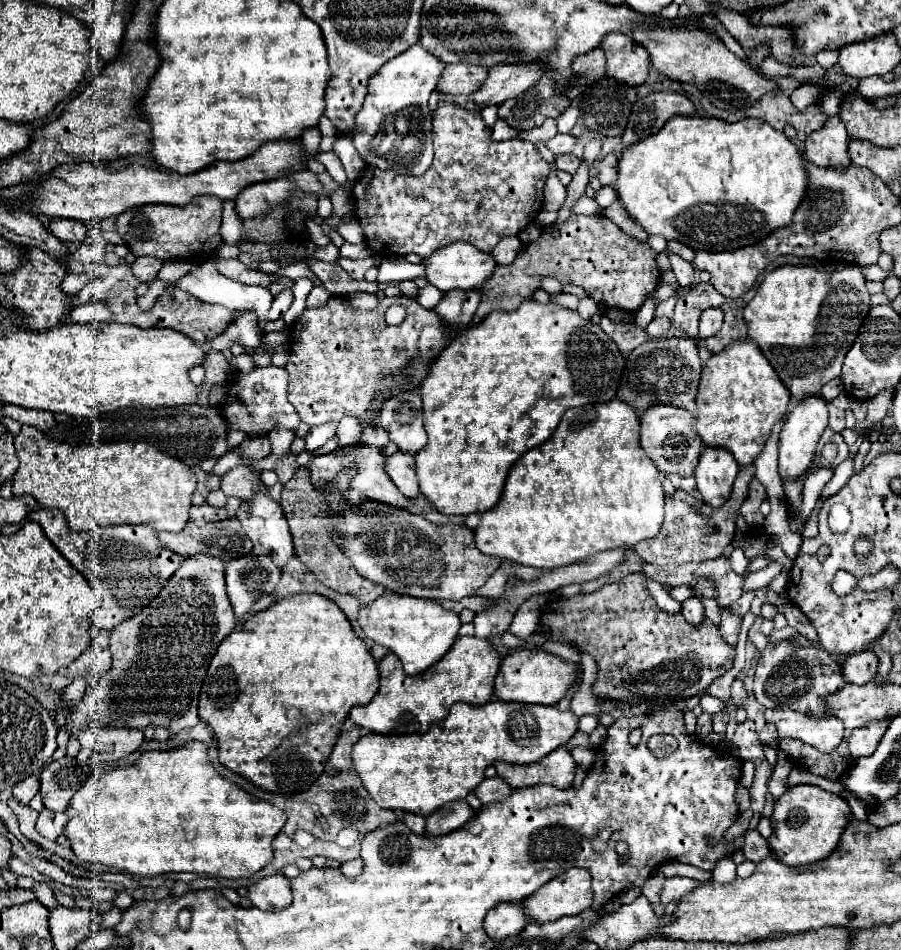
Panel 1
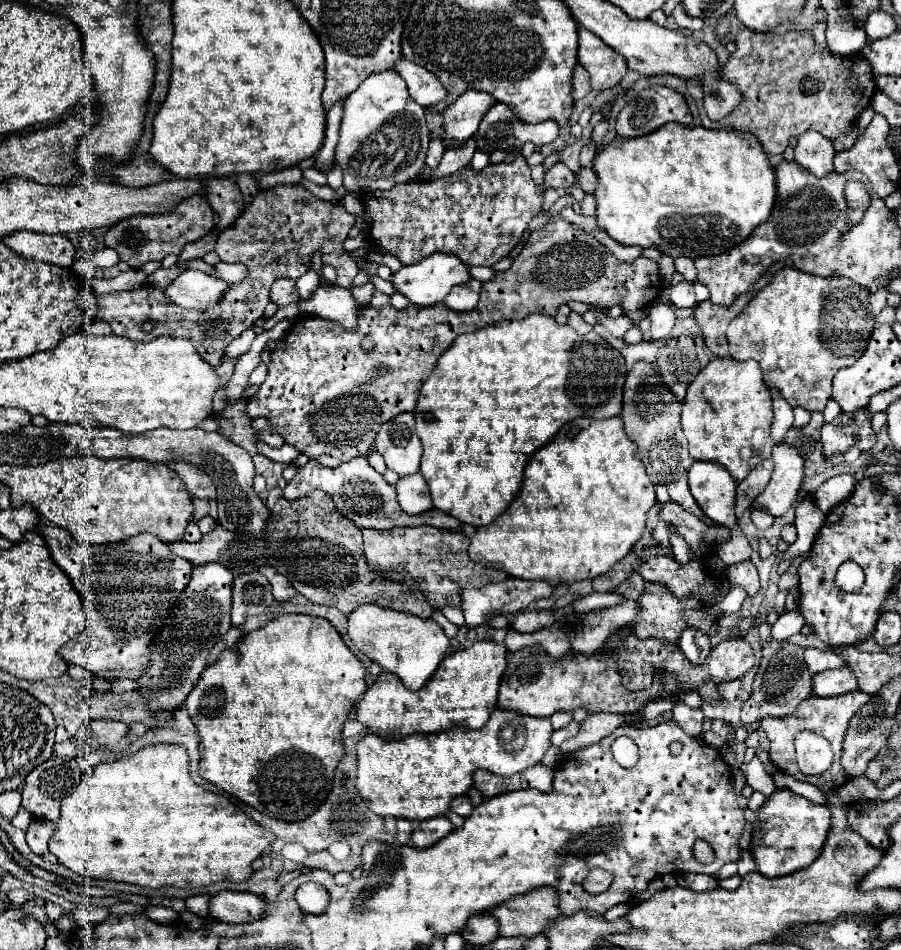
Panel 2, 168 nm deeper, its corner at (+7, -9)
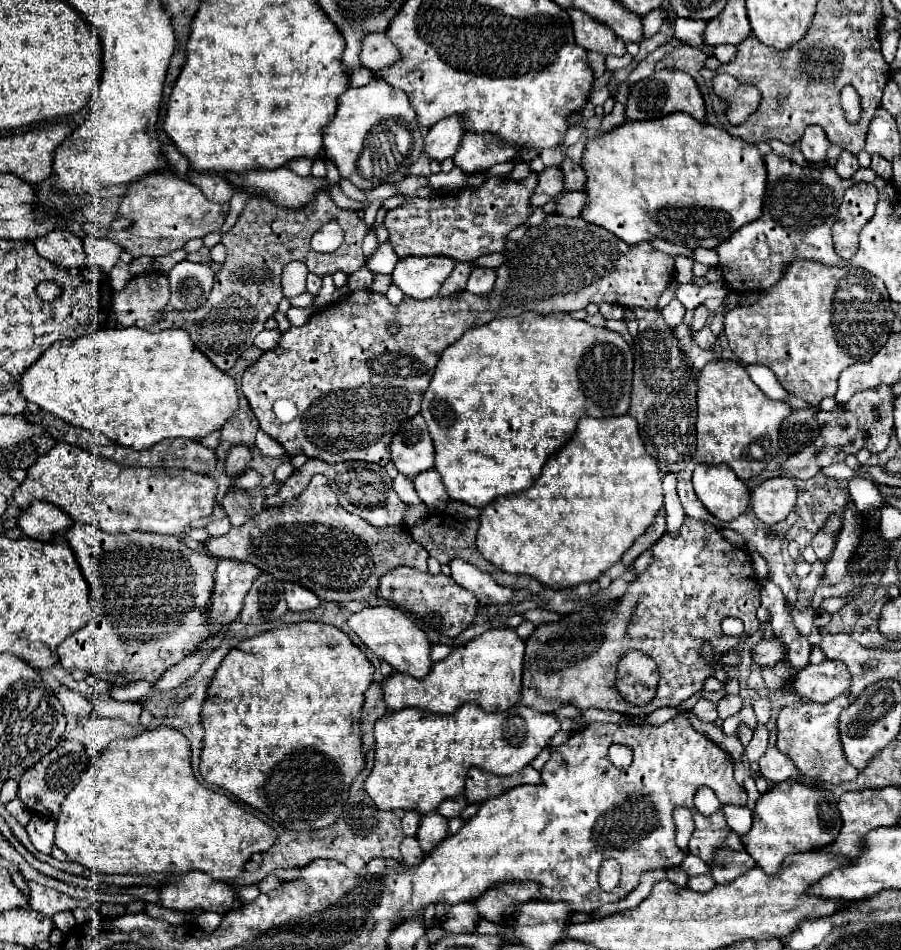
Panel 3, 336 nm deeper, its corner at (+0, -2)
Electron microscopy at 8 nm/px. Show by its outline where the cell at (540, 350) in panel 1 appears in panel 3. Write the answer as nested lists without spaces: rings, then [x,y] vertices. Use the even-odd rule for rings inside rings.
[[[526,311],[518,317],[506,317],[506,319],[494,319],[482,327],[474,327],[466,331],[454,345],[448,345],[436,365],[434,377],[426,389],[426,397],[422,399],[422,417],[426,419],[426,425],[430,429],[430,437],[434,441],[436,449],[436,461],[434,469],[440,473],[442,483],[448,491],[448,495],[454,501],[468,503],[472,507],[486,507],[490,501],[502,495],[512,495],[526,491],[542,471],[542,465],[546,459],[560,449],[576,429],[576,423],[580,417],[612,417],[612,415],[624,415],[630,405],[630,391],[632,391],[632,351],[630,345],[624,341],[622,335],[606,329],[606,327],[592,327],[586,321],[576,321],[568,313],[550,313],[550,315],[538,315],[534,311]]]

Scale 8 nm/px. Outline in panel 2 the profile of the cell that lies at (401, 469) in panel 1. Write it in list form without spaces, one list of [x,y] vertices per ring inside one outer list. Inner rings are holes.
[[[419,472],[399,478],[397,496],[399,496],[401,508],[407,514],[423,514],[423,512],[429,512],[433,508],[429,486]]]

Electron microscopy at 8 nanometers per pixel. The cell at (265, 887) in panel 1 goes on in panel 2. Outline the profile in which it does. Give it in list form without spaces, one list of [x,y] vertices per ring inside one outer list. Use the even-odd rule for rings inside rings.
[[[219,892],[209,900],[209,916],[213,920],[237,924],[259,920],[265,908],[265,900],[251,892]]]

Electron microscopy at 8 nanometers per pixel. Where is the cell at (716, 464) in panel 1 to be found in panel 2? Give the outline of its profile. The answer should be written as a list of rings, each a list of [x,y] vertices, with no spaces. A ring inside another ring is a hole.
[[[693,462],[689,468],[689,490],[699,508],[719,526],[735,526],[735,488],[727,468],[711,462]]]

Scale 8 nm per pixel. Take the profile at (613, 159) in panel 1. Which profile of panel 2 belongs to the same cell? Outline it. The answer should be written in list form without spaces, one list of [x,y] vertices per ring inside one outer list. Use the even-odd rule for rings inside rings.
[[[581,168],[575,176],[577,176],[577,182],[579,182],[579,188],[581,188],[585,194],[593,194],[593,192],[595,192],[597,176],[595,176],[593,168]]]

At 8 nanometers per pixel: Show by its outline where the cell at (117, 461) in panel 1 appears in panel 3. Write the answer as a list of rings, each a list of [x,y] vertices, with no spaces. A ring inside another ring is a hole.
[[[58,443],[50,453],[38,457],[38,461],[28,469],[24,483],[14,491],[14,501],[20,509],[30,507],[34,499],[48,501],[60,507],[64,513],[72,517],[76,523],[92,523],[98,525],[106,533],[132,533],[132,531],[148,531],[148,533],[166,533],[174,535],[180,541],[184,539],[184,529],[190,523],[212,515],[216,503],[216,481],[212,477],[188,471],[188,469],[146,469],[146,467],[124,467],[116,461],[110,461],[102,455],[88,453],[88,449]]]

